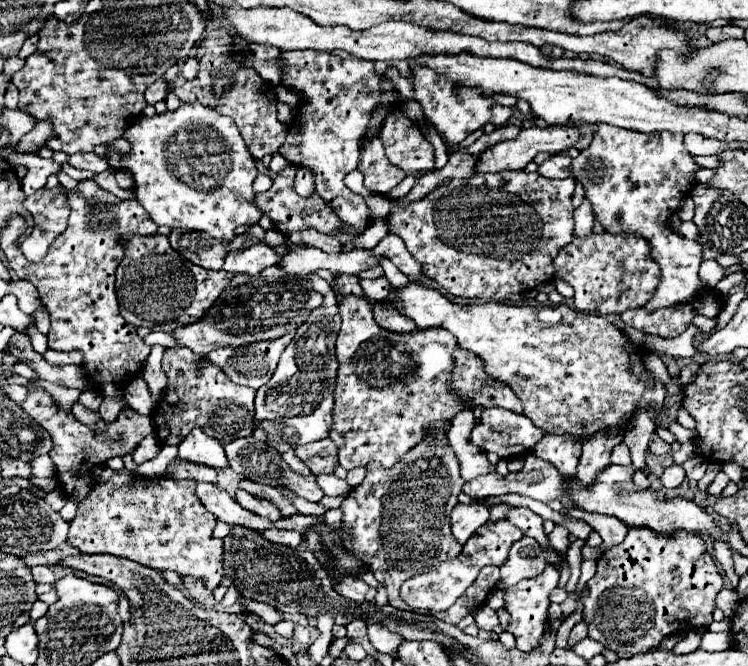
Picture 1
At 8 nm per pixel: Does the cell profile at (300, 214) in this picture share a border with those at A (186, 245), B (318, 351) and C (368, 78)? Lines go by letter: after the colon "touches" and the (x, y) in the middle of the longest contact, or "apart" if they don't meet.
A: apart
B: apart
C: touches (332, 208)

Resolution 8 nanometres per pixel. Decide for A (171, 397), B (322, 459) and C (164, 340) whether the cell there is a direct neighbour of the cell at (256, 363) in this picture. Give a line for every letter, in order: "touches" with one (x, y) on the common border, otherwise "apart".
A: touches (228, 375)
B: apart
C: apart

